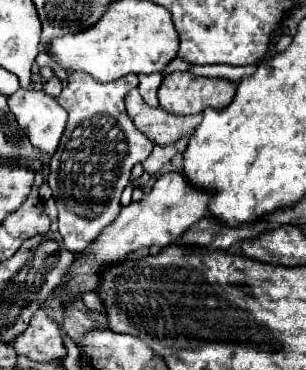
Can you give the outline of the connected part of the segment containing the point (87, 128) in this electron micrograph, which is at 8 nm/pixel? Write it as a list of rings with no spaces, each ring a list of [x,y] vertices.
[[[73,71],[57,97],[59,105],[69,113],[69,121],[61,143],[51,157],[49,187],[59,209],[59,233],[63,245],[71,253],[83,251],[99,231],[103,231],[121,211],[121,193],[129,185],[135,163],[145,161],[155,143],[143,135],[125,109],[125,95],[137,87],[137,77],[99,83],[83,71]]]

